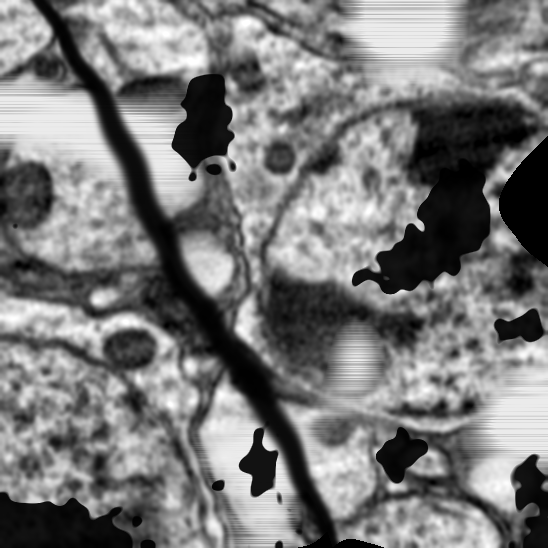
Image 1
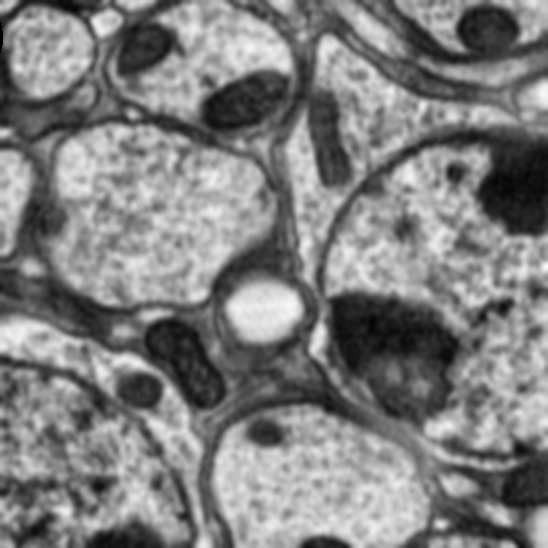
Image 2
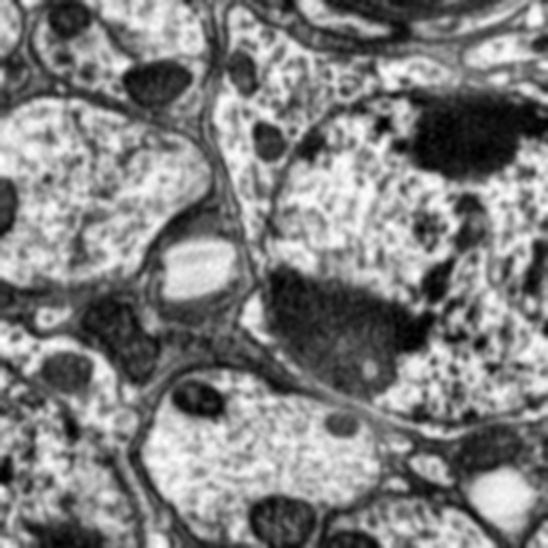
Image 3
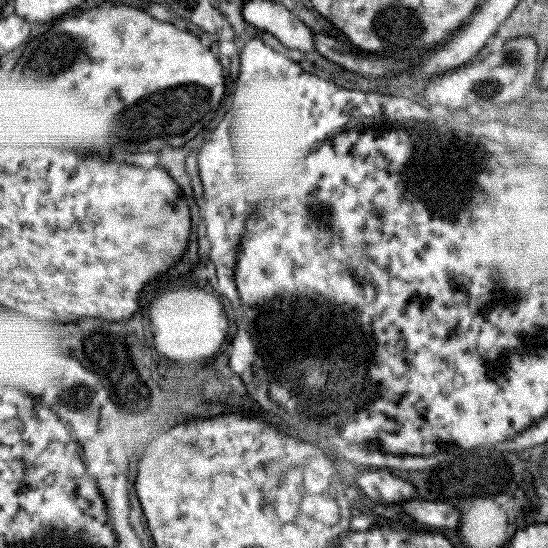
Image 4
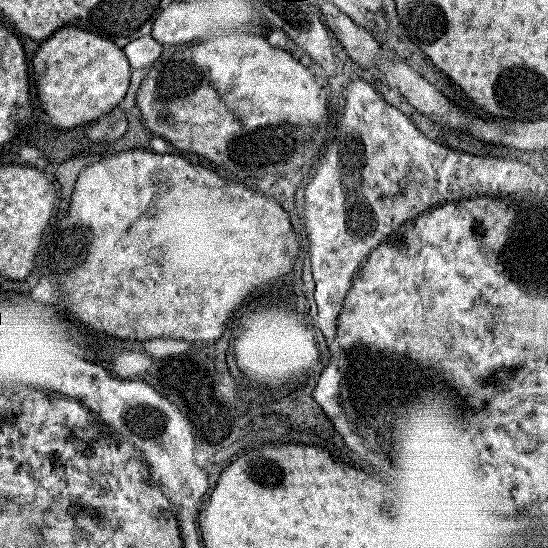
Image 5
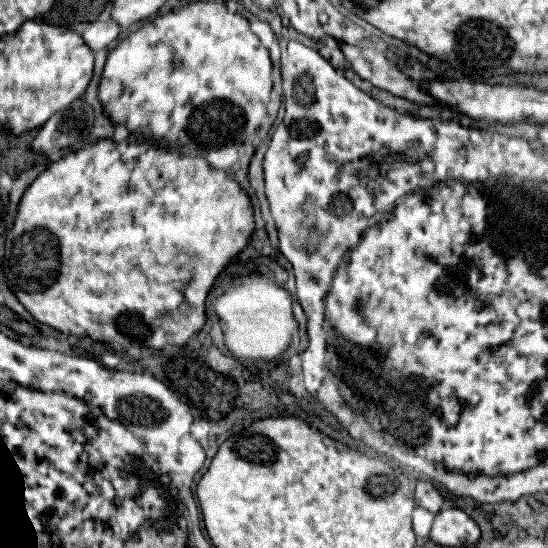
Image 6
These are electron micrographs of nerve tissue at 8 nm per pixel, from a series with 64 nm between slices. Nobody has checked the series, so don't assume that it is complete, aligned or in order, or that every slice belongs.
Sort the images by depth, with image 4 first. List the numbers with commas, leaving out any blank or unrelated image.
4, 2, 5, 3, 1, 6

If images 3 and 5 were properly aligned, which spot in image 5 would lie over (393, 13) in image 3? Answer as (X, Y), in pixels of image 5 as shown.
(502, 117)

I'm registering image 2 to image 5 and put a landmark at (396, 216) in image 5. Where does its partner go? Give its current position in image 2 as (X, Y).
(372, 165)

